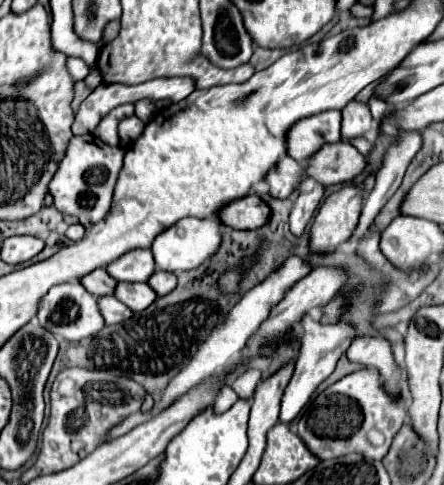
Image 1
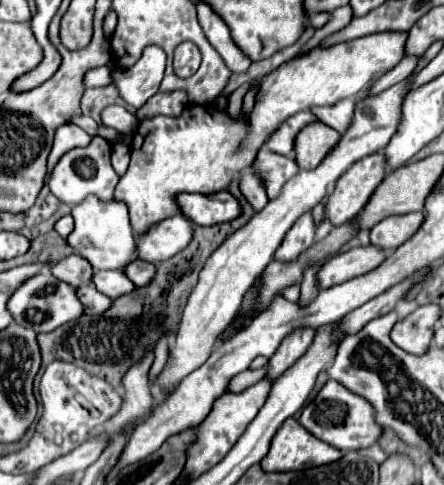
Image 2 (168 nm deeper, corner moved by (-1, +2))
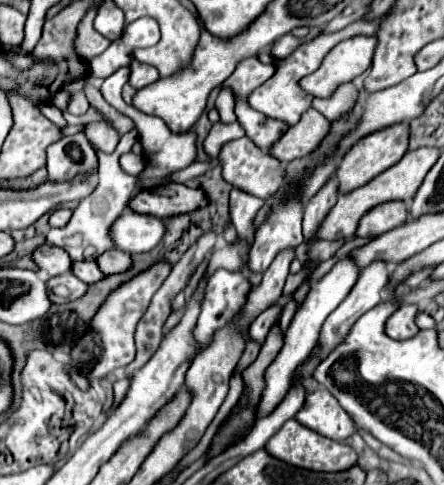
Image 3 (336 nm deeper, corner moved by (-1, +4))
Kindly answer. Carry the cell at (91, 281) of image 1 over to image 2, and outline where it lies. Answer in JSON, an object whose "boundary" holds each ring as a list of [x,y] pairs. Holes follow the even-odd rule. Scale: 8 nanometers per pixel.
{"boundary":[[[70,254],[70,256],[62,258],[62,260],[58,260],[56,264],[52,264],[52,274],[58,280],[78,288],[78,286],[84,286],[84,284],[92,282],[94,270],[92,270],[92,266],[82,256]]]}

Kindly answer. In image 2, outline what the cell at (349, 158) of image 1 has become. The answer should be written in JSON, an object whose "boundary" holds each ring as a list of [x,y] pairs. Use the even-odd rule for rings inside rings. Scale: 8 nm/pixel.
{"boundary":[[[310,122],[298,132],[298,138],[294,140],[294,160],[304,170],[316,168],[338,140],[340,134],[334,128],[322,122]]]}

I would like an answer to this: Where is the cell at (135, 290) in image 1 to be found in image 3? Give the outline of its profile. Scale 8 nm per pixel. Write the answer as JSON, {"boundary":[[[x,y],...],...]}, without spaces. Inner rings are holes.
{"boundary":[[[74,262],[74,272],[72,272],[76,278],[80,278],[82,282],[86,284],[96,284],[100,280],[104,280],[104,272],[98,268],[96,262]]]}

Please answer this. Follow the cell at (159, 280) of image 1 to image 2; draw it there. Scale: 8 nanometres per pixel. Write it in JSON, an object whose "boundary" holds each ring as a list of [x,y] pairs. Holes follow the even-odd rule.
{"boundary":[[[134,258],[134,262],[130,262],[130,266],[126,266],[124,274],[134,282],[134,286],[146,286],[154,276],[154,264]]]}

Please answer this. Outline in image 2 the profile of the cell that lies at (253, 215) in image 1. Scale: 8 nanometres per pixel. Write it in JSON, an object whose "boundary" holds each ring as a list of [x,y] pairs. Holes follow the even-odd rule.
{"boundary":[[[226,190],[214,194],[178,194],[176,202],[178,212],[198,226],[214,226],[240,214],[240,204]]]}

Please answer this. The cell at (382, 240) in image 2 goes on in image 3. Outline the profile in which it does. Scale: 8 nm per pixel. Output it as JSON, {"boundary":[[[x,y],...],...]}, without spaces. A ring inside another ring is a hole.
{"boundary":[[[380,204],[378,208],[372,208],[362,218],[362,224],[358,226],[360,238],[374,238],[384,232],[390,232],[402,224],[408,222],[408,206],[406,204]]]}

